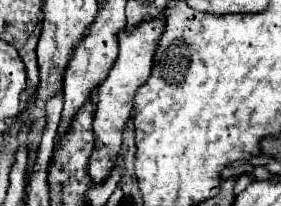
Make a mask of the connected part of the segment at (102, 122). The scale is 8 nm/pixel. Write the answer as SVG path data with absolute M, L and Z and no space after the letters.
M158 16L154 20L138 24L132 34L122 32L118 36L120 54L118 54L118 60L114 62L114 66L110 68L108 78L98 88L98 102L96 102L96 112L94 112L96 144L94 144L94 150L90 154L90 162L86 166L86 172L94 184L104 184L104 180L110 176L110 172L116 164L116 158L118 158L120 148L122 148L122 132L126 128L126 122L132 116L134 94L150 76L154 52L156 52L156 46L160 42L162 32L164 32L164 20L162 20L162 16Z

